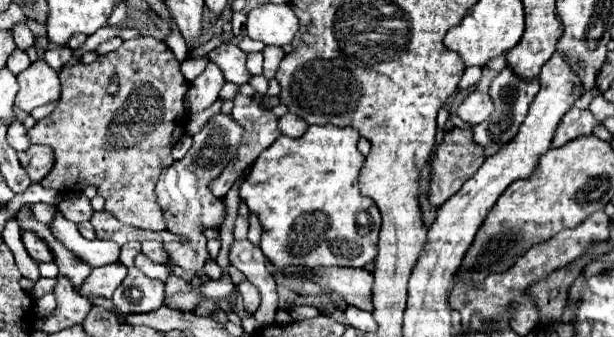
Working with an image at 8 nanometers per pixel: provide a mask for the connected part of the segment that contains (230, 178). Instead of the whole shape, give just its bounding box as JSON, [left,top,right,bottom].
[210,95,280,197]

